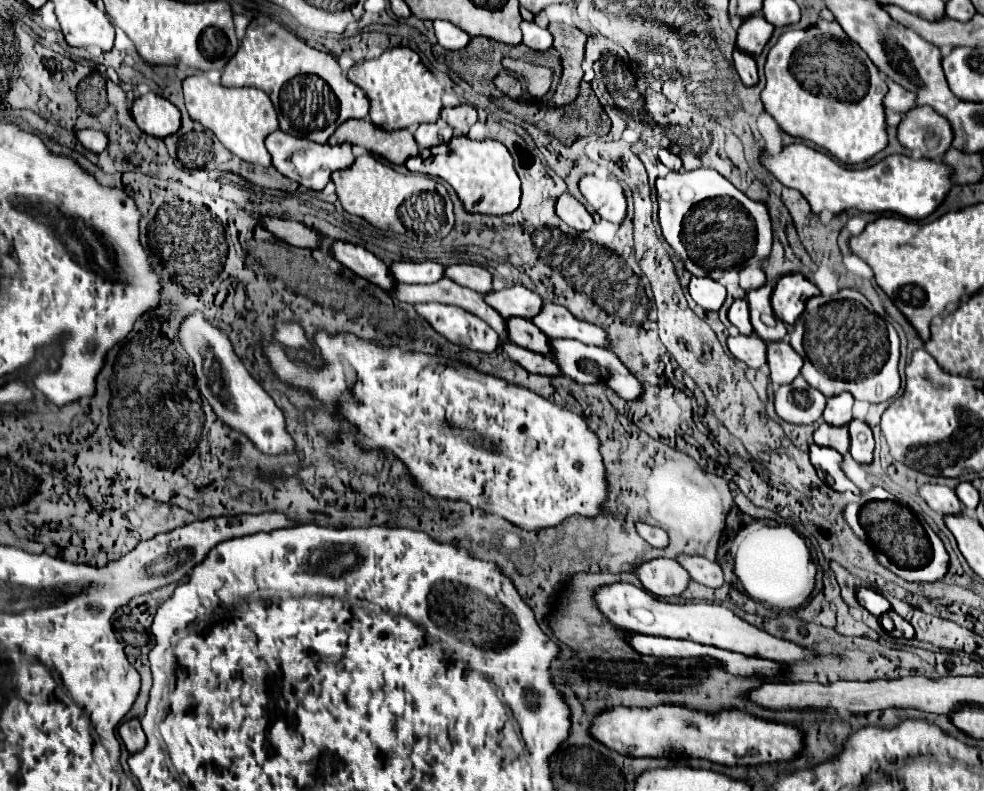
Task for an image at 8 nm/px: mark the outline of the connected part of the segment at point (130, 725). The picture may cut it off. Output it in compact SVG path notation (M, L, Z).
M132 718L132 720L126 720L124 724L120 724L118 734L120 734L120 738L122 738L122 742L124 742L124 746L130 754L142 750L144 744L146 744L146 736L142 732L138 718Z

